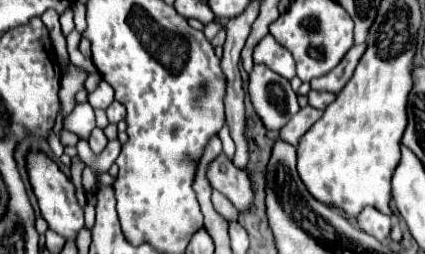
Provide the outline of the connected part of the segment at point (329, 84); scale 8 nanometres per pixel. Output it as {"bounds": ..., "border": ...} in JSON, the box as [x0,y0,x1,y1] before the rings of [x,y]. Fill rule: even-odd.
{"bounds":[310,44,366,94],"border":[[[356,44],[356,46],[352,46],[352,48],[346,52],[346,56],[340,60],[340,64],[338,64],[332,72],[328,72],[328,74],[322,76],[322,78],[314,78],[314,80],[310,82],[310,86],[312,86],[314,90],[328,90],[328,92],[338,94],[338,92],[346,86],[346,82],[352,78],[352,72],[354,72],[360,56],[364,54],[364,50],[366,50],[366,44]]]}

